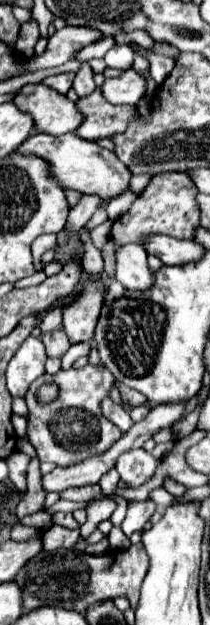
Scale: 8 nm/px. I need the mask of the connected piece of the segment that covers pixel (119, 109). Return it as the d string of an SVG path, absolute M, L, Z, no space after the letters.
M99 89L87 97L79 97L77 107L85 115L77 135L89 141L111 139L113 135L123 133L137 115L135 105L113 105L107 99L101 99Z

